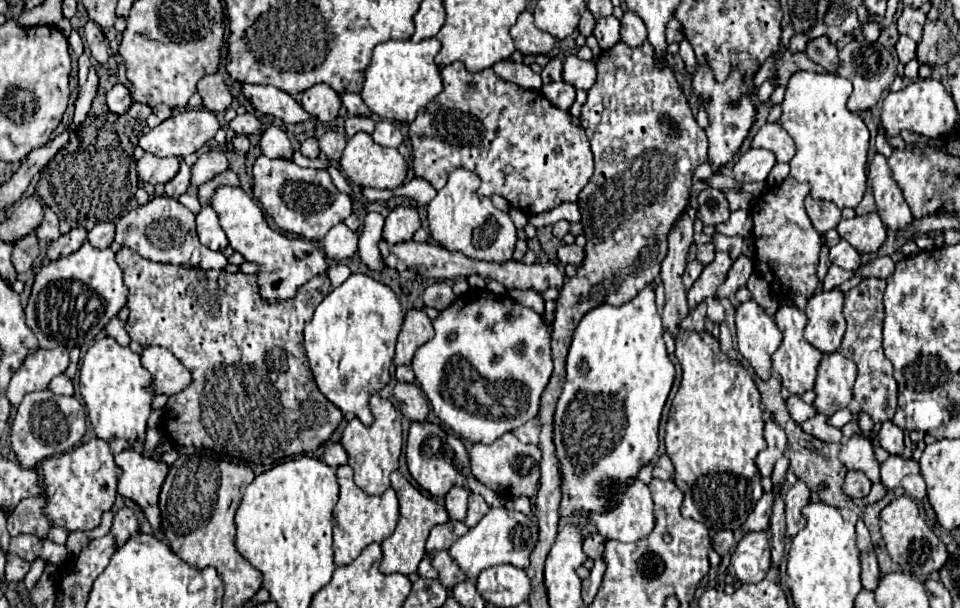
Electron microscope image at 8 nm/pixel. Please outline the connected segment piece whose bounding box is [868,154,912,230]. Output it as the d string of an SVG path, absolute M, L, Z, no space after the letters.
M876 154L872 158L868 180L872 182L872 194L876 198L878 216L882 218L882 222L892 230L906 228L912 222L912 212L904 200L900 186L892 178L892 170L888 166L886 156Z

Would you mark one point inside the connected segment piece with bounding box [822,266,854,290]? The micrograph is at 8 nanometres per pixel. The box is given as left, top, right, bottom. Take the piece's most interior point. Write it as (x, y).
(835, 277)

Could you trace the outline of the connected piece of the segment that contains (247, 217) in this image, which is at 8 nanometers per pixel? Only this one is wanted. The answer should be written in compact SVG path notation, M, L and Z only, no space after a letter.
M220 186L212 196L212 208L220 216L220 224L228 236L230 246L240 252L246 262L258 264L258 292L264 302L278 304L280 300L292 300L300 286L304 286L312 276L328 272L328 262L324 252L310 240L288 238L272 230L262 214L258 202L254 202L242 188Z

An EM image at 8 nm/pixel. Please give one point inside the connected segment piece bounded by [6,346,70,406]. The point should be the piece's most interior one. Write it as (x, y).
(38, 369)

